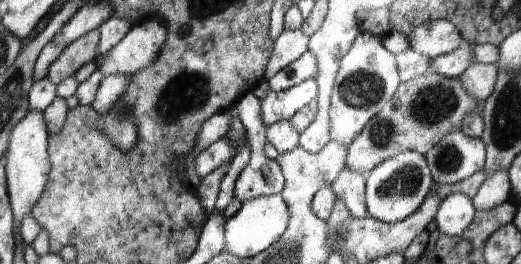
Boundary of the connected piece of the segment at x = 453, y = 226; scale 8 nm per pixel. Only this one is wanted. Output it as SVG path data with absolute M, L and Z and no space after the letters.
M461 193L451 194L439 204L434 218L436 228L445 236L461 236L476 218L476 211L472 198Z

